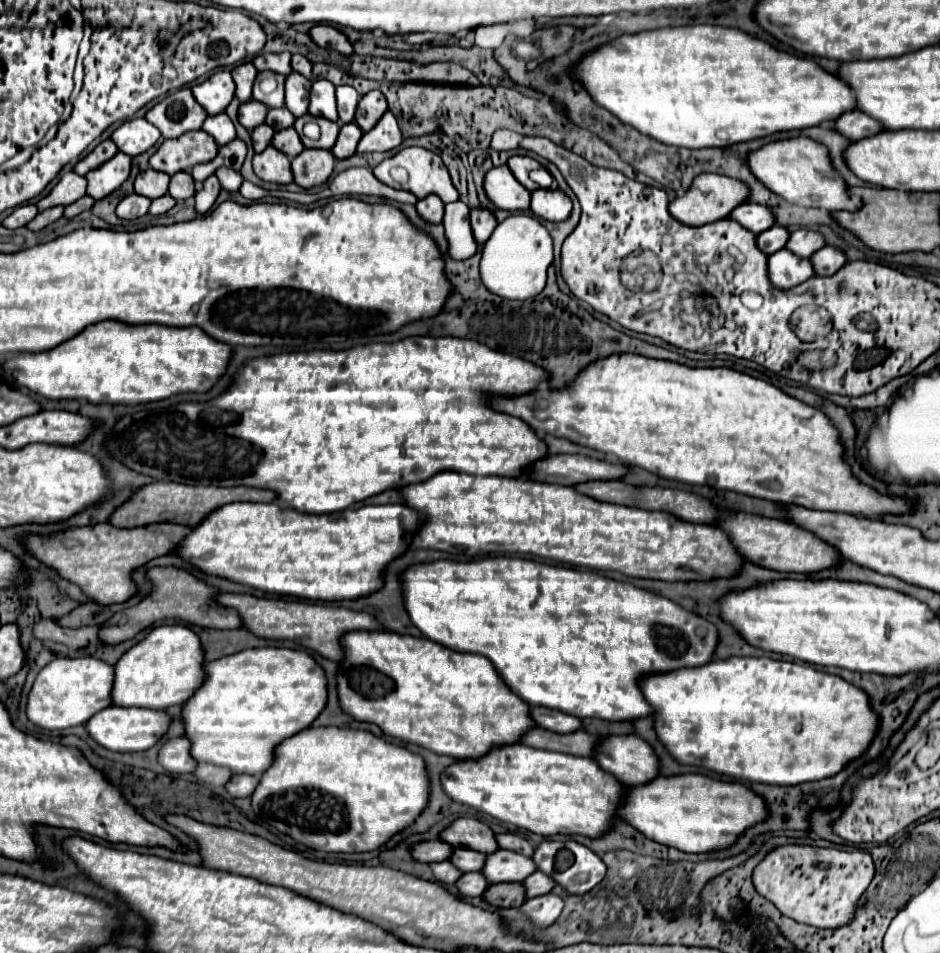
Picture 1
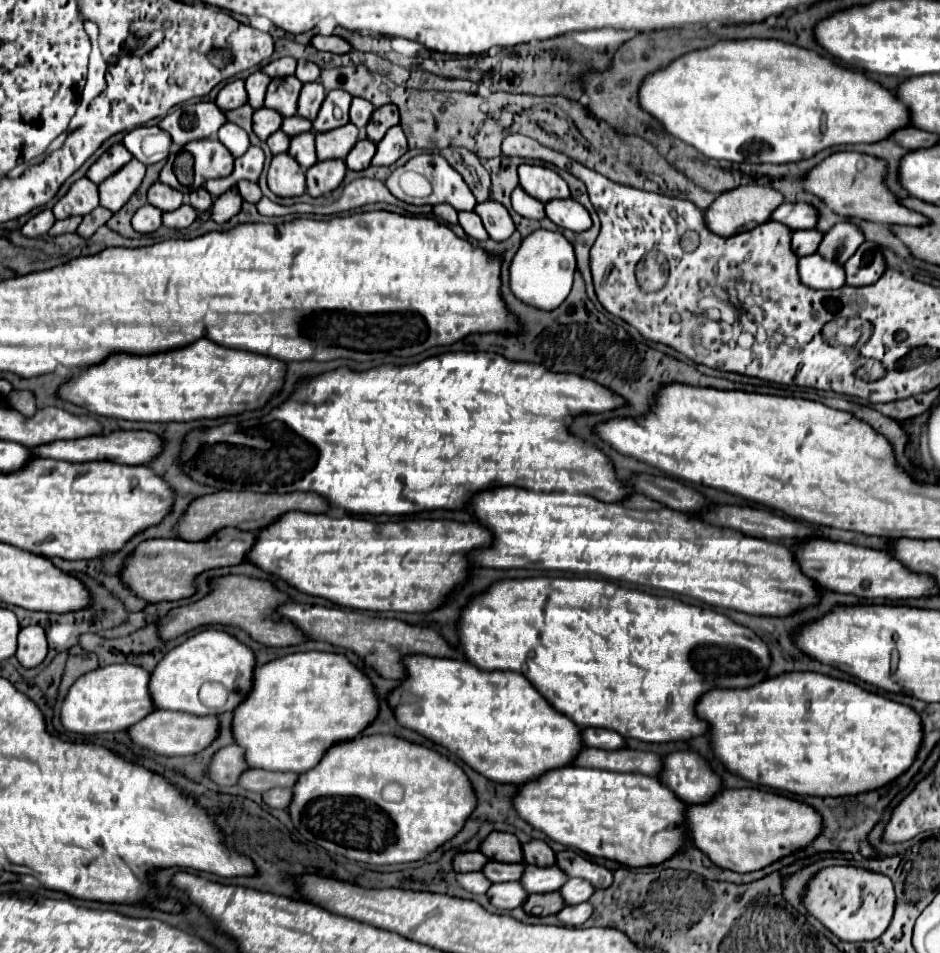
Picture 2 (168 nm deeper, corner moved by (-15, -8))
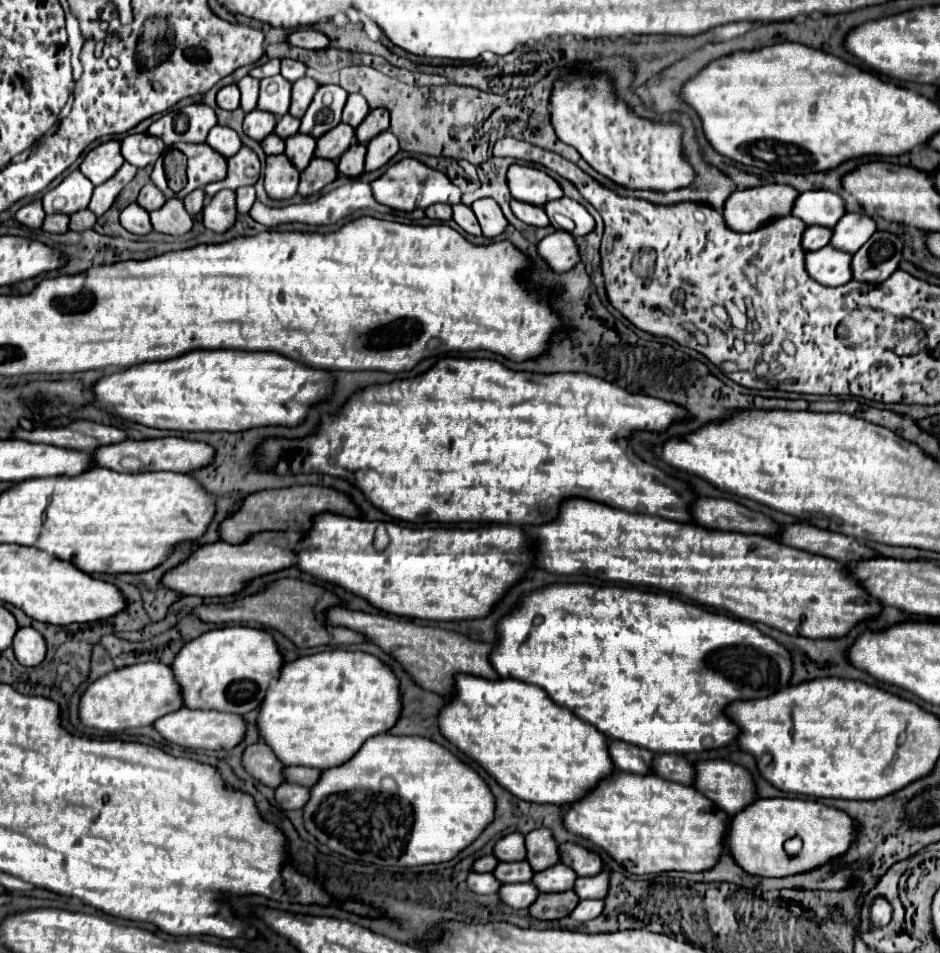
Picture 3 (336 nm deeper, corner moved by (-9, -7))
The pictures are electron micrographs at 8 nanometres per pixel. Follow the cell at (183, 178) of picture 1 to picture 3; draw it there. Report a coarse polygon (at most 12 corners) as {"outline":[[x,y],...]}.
{"outline":[[196,189],[184,197],[190,215],[204,207],[204,191]]}

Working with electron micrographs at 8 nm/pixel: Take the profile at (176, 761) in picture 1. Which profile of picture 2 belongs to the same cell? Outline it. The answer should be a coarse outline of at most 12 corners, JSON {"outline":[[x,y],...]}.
{"outline":[[232,744],[216,752],[210,778],[234,786],[250,766],[244,750]]}

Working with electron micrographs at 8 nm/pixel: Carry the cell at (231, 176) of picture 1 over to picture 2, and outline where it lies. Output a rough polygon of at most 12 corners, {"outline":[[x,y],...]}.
{"outline":[[238,182],[246,202],[256,204],[262,198],[258,184]]}

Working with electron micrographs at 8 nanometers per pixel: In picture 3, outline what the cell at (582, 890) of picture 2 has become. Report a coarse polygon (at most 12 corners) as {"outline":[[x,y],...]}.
{"outline":[[608,873],[578,877],[574,893],[580,899],[604,899]]}

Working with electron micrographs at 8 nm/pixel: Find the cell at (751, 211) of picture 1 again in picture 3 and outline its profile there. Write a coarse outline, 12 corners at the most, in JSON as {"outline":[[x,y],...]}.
{"outline":[[830,191],[800,193],[792,207],[806,225],[834,227],[846,211]]}

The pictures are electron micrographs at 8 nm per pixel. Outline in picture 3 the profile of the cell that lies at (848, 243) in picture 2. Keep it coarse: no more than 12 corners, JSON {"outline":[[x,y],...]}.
{"outline":[[846,213],[830,245],[854,255],[876,231],[874,219]]}

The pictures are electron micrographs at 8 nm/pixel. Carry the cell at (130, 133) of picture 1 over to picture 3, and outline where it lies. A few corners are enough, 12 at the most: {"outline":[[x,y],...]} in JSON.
{"outline":[[148,133],[122,139],[122,155],[136,167],[154,163],[164,145]]}

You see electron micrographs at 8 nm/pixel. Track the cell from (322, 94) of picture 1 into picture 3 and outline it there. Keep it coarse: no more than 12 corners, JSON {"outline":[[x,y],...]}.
{"outline":[[318,87],[300,133],[318,139],[340,123],[348,93]]}

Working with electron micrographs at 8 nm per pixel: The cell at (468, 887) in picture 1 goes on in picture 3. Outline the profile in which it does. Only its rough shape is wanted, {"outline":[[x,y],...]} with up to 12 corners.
{"outline":[[530,881],[500,885],[498,897],[512,909],[526,909],[538,897]]}

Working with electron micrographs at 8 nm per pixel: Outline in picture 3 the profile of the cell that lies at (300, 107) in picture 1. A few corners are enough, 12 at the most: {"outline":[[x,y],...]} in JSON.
{"outline":[[310,77],[292,85],[288,113],[302,119],[318,83]]}

